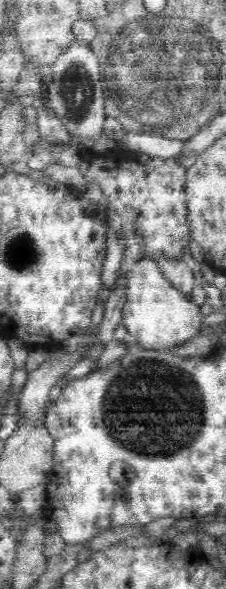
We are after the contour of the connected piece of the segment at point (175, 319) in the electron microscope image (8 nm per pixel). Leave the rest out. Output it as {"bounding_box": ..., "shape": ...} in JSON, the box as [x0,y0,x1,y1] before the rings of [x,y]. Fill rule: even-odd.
{"bounding_box":[121,259,206,351],"shape":[[[152,259],[129,264],[129,271],[131,276],[121,323],[134,337],[138,347],[167,351],[200,335],[202,327],[206,327],[204,315],[200,311],[201,304],[194,303],[189,294],[176,289]]]}

